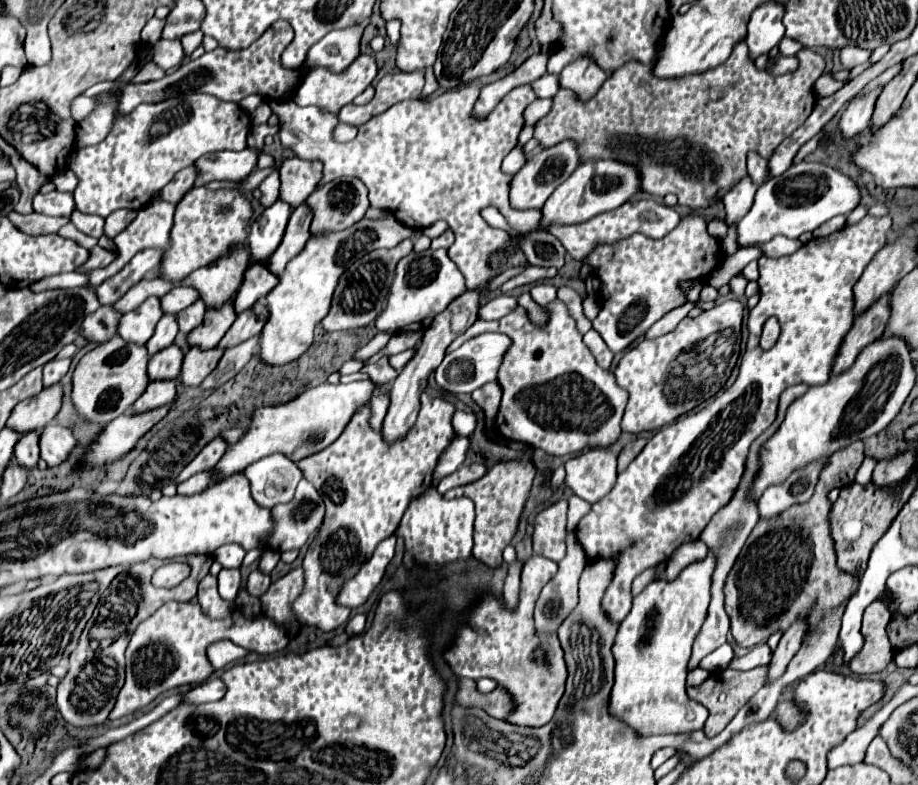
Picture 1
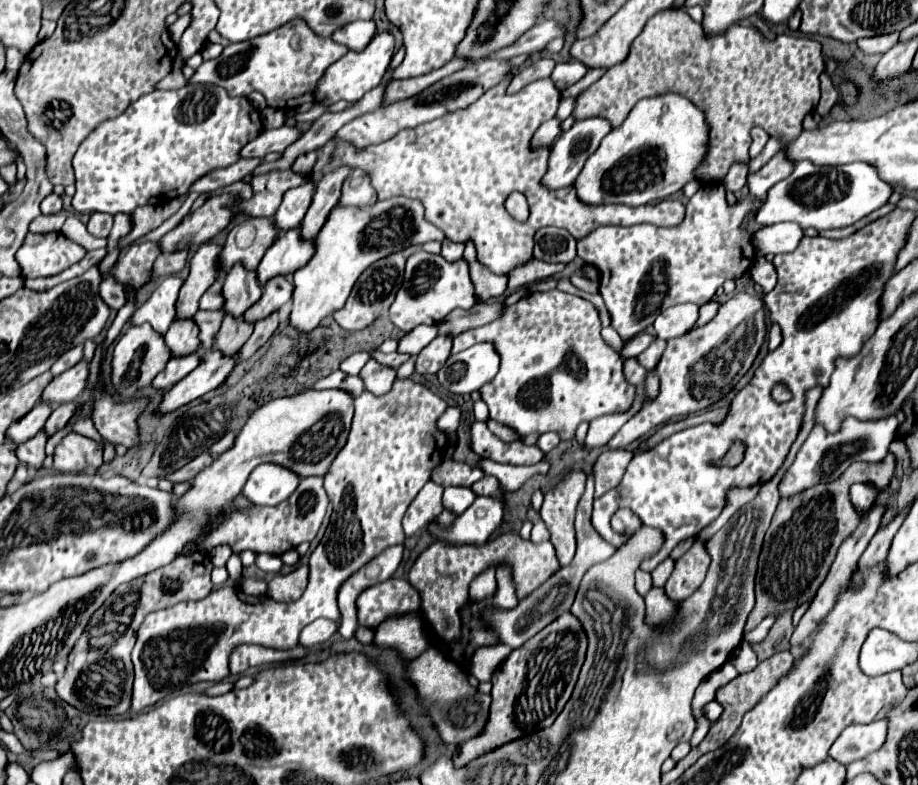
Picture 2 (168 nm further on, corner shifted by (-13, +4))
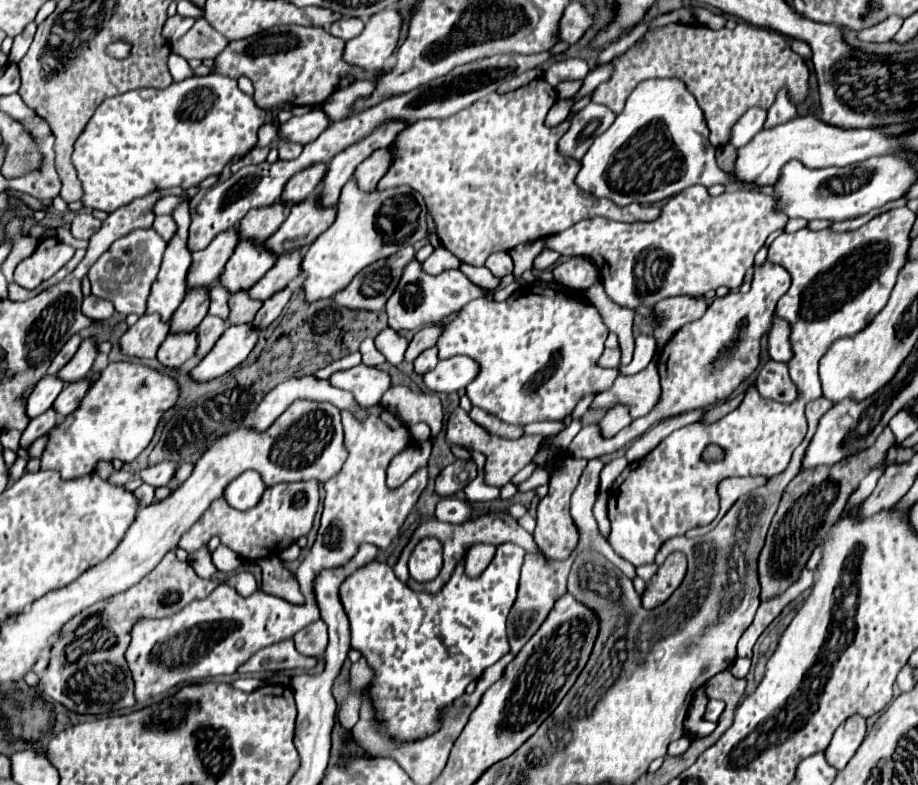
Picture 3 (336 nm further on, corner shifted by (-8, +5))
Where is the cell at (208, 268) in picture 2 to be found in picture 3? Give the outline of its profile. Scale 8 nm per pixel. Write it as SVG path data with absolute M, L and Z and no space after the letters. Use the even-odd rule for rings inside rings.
M233 228L233 230L225 230L223 234L217 234L205 250L195 252L187 276L187 286L189 288L211 286L213 282L217 282L225 262L231 258L237 244L239 244L239 236L237 230Z

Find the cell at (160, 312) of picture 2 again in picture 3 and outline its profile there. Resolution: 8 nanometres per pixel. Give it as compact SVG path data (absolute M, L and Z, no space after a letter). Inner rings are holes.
M181 202L175 206L175 210L171 212L175 224L177 224L177 232L173 234L171 242L167 244L167 250L165 250L165 256L163 256L163 264L161 264L161 270L159 270L159 276L157 280L153 282L151 286L151 294L147 298L147 314L159 314L163 318L163 322L167 322L173 312L179 308L179 304L183 302L185 298L185 288L187 288L187 270L191 266L191 254L187 254L187 228L189 228L189 222L191 222L191 216L189 216L189 202Z

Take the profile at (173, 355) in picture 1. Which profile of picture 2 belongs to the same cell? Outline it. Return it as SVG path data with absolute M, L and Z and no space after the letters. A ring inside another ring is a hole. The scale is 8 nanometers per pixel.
M192 319L174 321L168 333L164 335L166 347L172 351L172 357L184 357L188 353L194 353L200 345L198 339L198 325Z

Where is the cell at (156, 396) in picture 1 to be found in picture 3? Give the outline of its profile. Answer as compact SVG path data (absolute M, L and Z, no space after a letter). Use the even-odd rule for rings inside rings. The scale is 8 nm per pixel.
M179 332L179 334L169 334L163 340L163 346L159 346L159 362L169 368L179 368L183 362L193 356L197 350L197 332Z

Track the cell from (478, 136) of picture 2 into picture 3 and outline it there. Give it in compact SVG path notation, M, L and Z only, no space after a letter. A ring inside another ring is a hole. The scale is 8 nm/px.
M535 78L527 86L521 86L513 92L493 92L469 106L467 110L453 114L451 118L427 118L427 122L413 122L393 142L395 162L381 178L377 188L383 190L407 184L417 190L425 198L427 208L437 222L437 236L441 244L461 262L471 266L483 266L487 256L493 252L509 252L517 244L523 244L527 240L539 240L563 232L583 218L603 216L617 222L655 220L661 210L659 206L629 204L619 208L607 198L595 198L593 194L579 190L579 186L575 184L575 176L581 162L573 162L573 158L563 158L563 154L559 154L557 150L557 142L569 130L571 118L553 128L545 126L545 116L555 102L555 88L551 88L543 78Z

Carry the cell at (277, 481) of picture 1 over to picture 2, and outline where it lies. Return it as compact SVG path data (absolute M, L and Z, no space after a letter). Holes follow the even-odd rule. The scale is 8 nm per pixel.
M264 463L250 473L242 493L254 505L278 505L300 485L300 475L292 475L288 467L276 467L276 463Z

